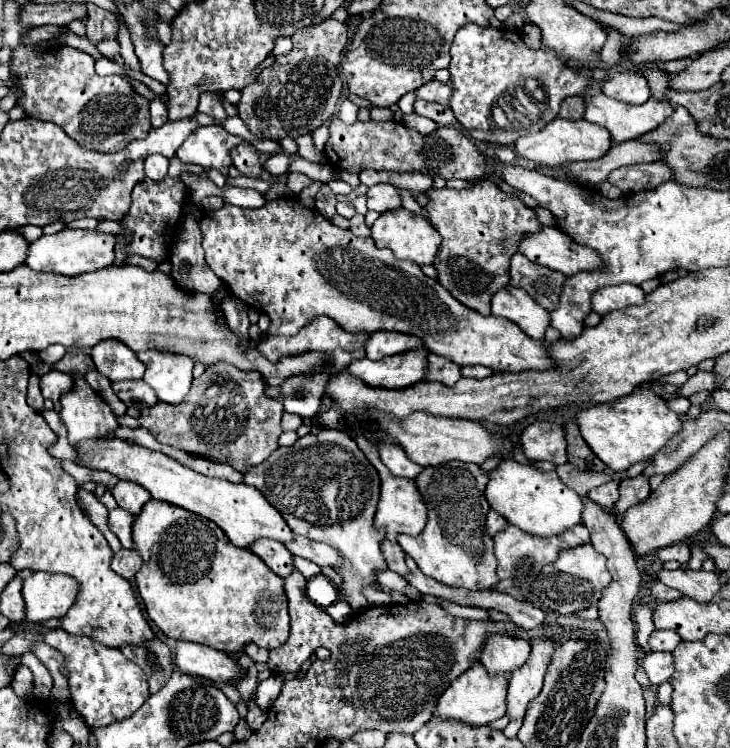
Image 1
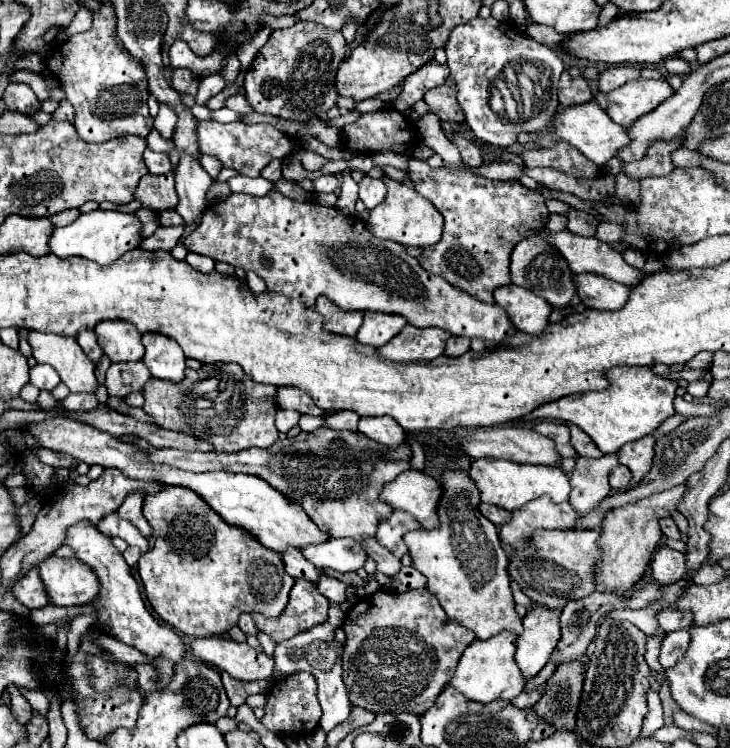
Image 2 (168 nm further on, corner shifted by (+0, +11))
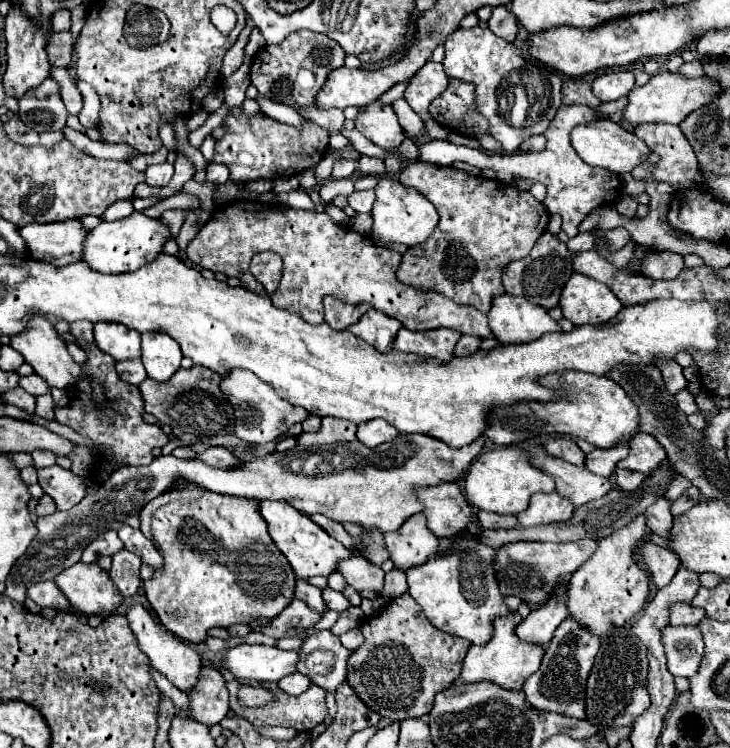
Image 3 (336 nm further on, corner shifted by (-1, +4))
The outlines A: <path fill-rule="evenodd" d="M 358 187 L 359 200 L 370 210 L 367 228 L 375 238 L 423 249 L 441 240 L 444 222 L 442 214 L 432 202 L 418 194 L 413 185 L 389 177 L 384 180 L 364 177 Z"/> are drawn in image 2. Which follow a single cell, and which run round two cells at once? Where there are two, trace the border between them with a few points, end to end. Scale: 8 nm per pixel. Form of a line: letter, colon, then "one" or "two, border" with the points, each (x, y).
A: two, border (383, 180), (386, 187), (383, 200), (370, 210)

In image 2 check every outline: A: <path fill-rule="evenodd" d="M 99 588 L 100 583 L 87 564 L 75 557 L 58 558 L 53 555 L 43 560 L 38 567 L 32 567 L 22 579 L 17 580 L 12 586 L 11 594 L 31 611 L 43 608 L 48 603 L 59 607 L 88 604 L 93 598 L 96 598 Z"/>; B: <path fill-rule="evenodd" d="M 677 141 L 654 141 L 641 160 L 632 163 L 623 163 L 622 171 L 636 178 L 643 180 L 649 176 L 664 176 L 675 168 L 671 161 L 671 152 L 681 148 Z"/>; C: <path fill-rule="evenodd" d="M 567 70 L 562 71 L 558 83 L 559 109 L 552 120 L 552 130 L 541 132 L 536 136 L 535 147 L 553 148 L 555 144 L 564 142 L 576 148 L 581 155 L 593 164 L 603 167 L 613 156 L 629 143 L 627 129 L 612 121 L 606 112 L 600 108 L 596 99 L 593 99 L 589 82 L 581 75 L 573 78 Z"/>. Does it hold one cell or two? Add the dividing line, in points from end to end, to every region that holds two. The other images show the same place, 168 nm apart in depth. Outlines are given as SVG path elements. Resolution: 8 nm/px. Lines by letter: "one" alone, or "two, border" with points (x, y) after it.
A: two, border (37, 567), (45, 596), (49, 602)
B: one
C: two, border (593, 99), (580, 104), (560, 106)

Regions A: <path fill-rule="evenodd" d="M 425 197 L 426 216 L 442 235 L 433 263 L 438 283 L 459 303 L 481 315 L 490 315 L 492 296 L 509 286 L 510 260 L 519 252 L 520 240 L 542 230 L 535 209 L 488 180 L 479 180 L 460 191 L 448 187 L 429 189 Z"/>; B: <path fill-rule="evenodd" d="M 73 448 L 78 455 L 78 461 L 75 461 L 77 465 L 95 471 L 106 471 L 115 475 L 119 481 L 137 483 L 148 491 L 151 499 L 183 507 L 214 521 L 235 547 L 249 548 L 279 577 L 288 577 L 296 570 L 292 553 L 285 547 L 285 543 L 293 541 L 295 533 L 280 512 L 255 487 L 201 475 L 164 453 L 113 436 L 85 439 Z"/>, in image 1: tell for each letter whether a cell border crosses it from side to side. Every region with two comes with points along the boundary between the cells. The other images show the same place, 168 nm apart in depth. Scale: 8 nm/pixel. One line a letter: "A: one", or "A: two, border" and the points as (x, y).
A: one
B: two, border (284, 543), (275, 539), (264, 538), (258, 540), (249, 548)

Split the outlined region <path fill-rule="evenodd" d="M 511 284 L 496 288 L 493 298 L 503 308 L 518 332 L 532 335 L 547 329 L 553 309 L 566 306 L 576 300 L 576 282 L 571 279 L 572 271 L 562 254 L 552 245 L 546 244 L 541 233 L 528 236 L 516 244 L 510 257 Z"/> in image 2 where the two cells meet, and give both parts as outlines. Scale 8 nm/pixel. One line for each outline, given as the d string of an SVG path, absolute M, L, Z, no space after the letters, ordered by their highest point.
M541 233L528 236L516 244L510 257L511 283L528 288L551 304L553 309L566 306L576 300L576 282L571 279L572 271L562 254L552 245L546 244Z
M506 284L495 289L493 298L508 314L518 332L538 335L547 329L553 308L528 288Z

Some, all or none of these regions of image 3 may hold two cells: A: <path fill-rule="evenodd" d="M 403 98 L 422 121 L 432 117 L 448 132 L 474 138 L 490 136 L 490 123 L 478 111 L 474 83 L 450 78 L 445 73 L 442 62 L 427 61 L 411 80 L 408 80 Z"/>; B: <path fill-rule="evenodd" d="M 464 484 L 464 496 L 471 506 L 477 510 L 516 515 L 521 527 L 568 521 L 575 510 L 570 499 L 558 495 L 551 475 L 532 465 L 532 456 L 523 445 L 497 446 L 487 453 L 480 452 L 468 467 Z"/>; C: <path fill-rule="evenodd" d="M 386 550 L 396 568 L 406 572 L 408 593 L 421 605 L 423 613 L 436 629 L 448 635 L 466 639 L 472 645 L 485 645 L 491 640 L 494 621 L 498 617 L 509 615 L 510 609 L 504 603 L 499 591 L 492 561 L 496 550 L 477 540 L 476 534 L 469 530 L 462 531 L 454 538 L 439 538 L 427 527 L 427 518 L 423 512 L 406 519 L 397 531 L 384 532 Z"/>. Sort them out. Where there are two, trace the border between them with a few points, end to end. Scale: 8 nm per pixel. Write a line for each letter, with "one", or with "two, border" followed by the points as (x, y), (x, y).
A: two, border (450, 78), (447, 86), (428, 105), (428, 113), (431, 116)
B: two, border (555, 491), (538, 491), (530, 498), (527, 506), (516, 515)
C: two, border (440, 540), (439, 551), (422, 563), (411, 566), (406, 572)

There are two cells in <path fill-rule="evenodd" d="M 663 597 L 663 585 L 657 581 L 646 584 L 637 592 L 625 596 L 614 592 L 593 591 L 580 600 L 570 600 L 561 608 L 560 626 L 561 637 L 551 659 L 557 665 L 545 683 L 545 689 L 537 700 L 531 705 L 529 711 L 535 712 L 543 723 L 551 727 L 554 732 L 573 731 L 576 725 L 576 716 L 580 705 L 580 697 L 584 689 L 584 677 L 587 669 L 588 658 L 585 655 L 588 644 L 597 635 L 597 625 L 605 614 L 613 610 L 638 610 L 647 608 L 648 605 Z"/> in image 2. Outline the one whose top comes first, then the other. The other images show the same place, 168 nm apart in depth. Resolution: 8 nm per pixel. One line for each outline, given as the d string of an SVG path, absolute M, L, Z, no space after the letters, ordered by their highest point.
M652 581L637 592L625 596L615 594L614 592L593 591L588 596L580 598L580 600L568 601L564 608L561 608L561 637L557 648L551 654L551 659L556 665L560 665L563 662L583 657L585 652L587 652L588 644L597 635L599 621L605 617L606 613L613 610L638 610L647 608L648 605L660 600L661 597L663 597L663 585L660 585L657 581Z
M583 655L557 665L545 683L540 699L529 709L554 732L573 731L575 728L587 663L588 658Z

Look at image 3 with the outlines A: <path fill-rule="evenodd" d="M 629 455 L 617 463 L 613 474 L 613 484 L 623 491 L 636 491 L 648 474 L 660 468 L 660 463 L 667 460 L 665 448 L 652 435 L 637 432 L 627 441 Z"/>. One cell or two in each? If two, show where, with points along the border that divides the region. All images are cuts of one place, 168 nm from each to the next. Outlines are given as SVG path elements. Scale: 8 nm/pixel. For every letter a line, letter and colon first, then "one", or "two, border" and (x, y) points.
A: two, border (617, 468), (638, 470), (647, 474)

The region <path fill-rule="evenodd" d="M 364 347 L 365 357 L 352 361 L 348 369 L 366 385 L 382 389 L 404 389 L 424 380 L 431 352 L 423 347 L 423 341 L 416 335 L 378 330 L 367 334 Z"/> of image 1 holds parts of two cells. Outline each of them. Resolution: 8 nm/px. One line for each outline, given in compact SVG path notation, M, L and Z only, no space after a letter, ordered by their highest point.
M378 330L367 334L364 347L367 359L379 360L383 357L405 353L423 346L423 341L416 335L396 331Z
M422 346L379 360L367 359L365 356L352 361L348 369L370 387L404 389L424 380L429 353L429 349Z

